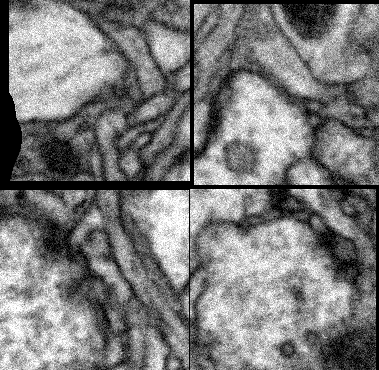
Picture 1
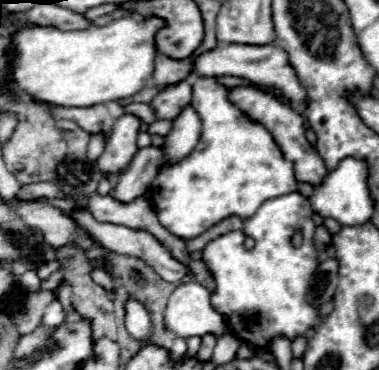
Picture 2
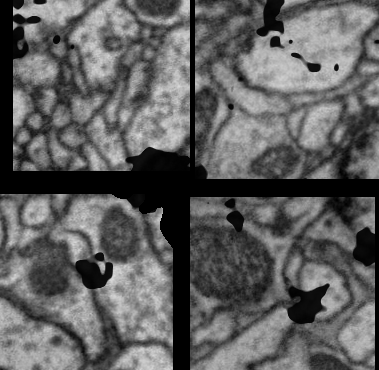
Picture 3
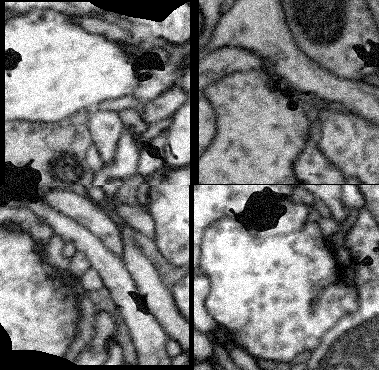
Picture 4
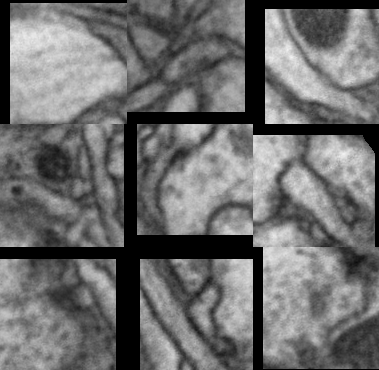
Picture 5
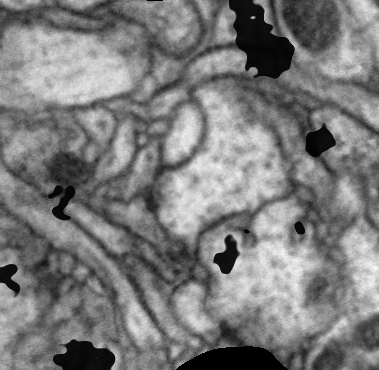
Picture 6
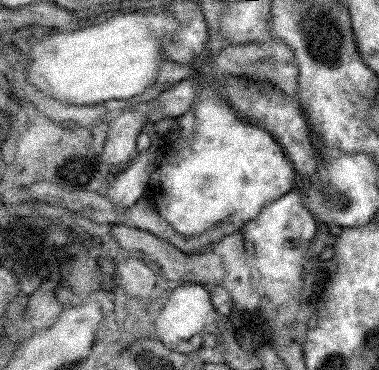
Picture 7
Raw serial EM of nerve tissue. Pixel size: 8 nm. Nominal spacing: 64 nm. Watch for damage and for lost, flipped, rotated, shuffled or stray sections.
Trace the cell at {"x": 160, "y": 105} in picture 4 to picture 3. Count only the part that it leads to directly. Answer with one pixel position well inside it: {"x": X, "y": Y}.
{"x": 43, "y": 283}

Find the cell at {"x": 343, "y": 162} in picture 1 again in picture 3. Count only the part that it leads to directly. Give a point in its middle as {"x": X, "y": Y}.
{"x": 132, "y": 286}

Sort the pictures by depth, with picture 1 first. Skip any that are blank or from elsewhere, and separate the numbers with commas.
1, 5, 4, 6, 2, 7, 3

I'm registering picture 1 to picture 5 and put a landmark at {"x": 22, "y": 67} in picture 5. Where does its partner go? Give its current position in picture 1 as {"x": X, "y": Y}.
{"x": 22, "y": 60}

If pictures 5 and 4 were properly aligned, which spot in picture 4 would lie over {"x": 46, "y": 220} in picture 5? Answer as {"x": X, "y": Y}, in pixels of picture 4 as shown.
{"x": 48, "y": 214}

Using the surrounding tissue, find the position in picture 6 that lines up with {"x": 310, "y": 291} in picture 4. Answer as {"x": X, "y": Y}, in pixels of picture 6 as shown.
{"x": 306, "y": 291}

